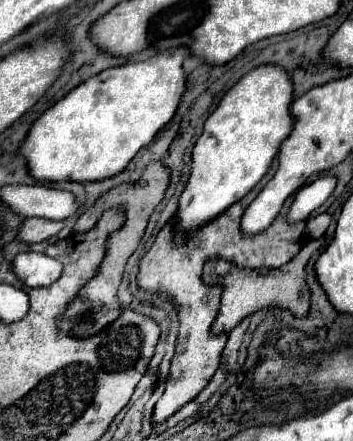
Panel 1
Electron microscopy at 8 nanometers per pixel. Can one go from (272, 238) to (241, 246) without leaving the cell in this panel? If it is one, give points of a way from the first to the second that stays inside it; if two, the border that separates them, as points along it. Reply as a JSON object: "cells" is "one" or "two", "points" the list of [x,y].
{"cells":"one","points":[[257,244]]}

